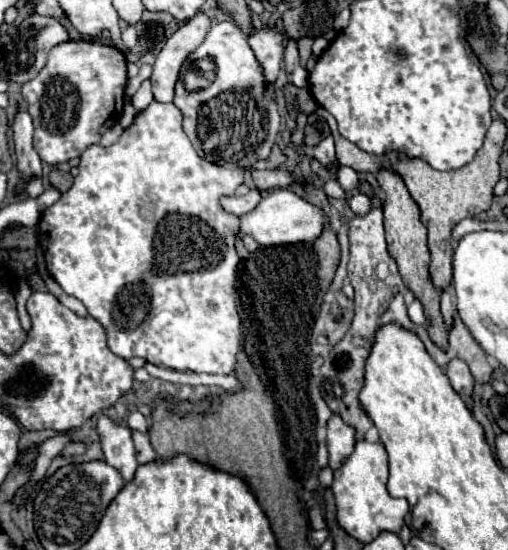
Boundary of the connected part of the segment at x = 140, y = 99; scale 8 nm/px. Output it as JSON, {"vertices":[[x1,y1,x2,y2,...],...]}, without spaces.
{"vertices":[[146,80,146,82,140,86,140,90,132,96,132,100,134,100,136,114,140,114,142,110,148,108,148,104,152,102,152,92,150,92,150,82,148,82,148,80]]}

